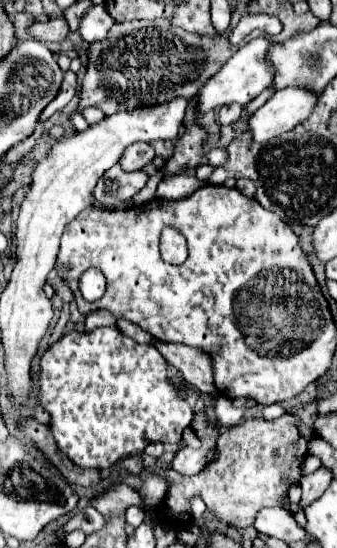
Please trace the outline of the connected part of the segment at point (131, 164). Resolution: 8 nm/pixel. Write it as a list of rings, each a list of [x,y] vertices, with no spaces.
[[[135,142],[135,144],[131,144],[125,150],[125,154],[121,156],[119,162],[121,162],[121,166],[125,170],[133,172],[133,170],[145,168],[145,164],[149,164],[153,158],[155,158],[155,150],[153,150],[151,144],[147,144],[147,142]]]

